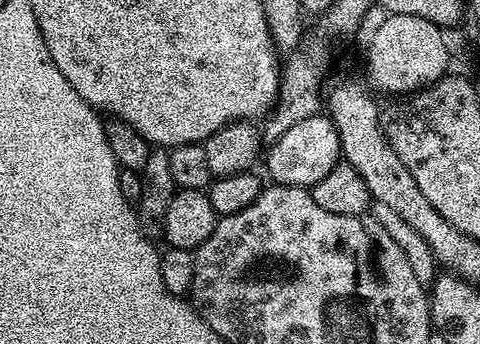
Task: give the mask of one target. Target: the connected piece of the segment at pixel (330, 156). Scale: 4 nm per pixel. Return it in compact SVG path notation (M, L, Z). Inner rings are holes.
M318 114L302 119L297 126L290 127L281 138L272 142L265 152L265 164L267 160L267 172L274 183L309 190L321 182L321 178L325 178L333 166L340 164L342 155L341 140L335 123L331 121L330 115Z

